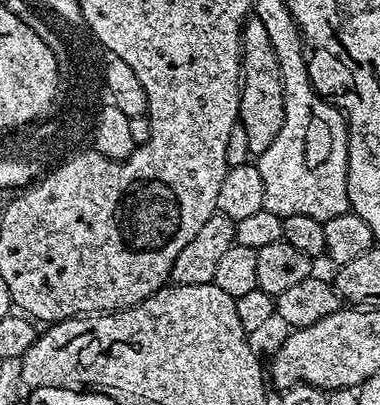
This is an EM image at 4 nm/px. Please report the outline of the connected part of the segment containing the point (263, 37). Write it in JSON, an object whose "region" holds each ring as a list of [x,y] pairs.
{"region":[[[258,18],[248,19],[243,26],[243,74],[239,93],[239,124],[241,136],[247,139],[247,148],[252,157],[265,154],[273,146],[277,134],[285,122],[287,99],[281,78],[281,66],[273,50],[271,35],[265,31],[265,22]]]}

